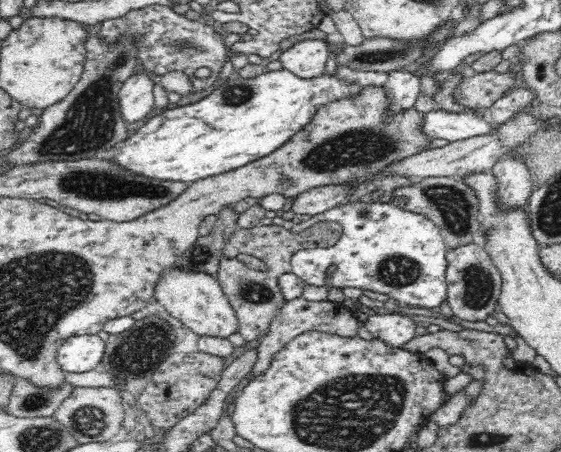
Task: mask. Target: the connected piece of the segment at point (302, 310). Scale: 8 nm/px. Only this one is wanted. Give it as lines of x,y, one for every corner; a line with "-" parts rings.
302,297
286,301
272,318
268,331
254,342
257,358
251,371
251,377
254,378
262,375
270,367
274,355
286,343
292,341
292,339
295,339
302,333
316,331
334,334
339,337
354,338
358,336
358,329
361,325
362,322
356,317
355,308
348,303
332,302
329,300
308,301
308,299

